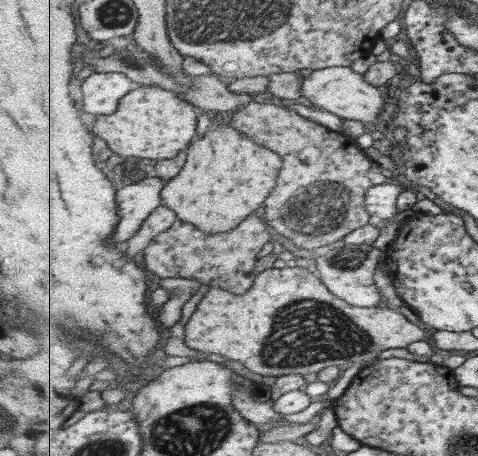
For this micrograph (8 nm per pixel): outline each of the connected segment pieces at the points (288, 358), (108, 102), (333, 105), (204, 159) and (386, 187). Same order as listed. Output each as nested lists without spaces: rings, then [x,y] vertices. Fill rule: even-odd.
[[[289,265],[283,269],[265,269],[255,280],[255,288],[243,296],[225,292],[223,288],[211,288],[186,324],[186,344],[190,348],[239,360],[243,366],[263,376],[302,374],[311,383],[317,381],[319,372],[329,366],[346,368],[354,362],[371,362],[384,350],[406,349],[409,344],[424,340],[427,340],[427,332],[419,322],[410,322],[403,314],[383,304],[375,307],[353,306],[335,296],[317,278],[317,274],[305,276],[297,288],[289,288]]]
[[[85,72],[79,80],[80,102],[88,113],[115,114],[121,98],[135,87],[135,82],[122,72]]]
[[[336,66],[327,67],[321,70],[312,71],[312,73],[303,78],[302,96],[307,98],[313,105],[329,111],[341,119],[348,119],[372,127],[383,124],[381,117],[386,117],[388,107],[383,106],[382,87],[375,87],[365,82],[363,74],[354,72],[351,67]],[[380,115],[380,118],[379,118]]]
[[[229,122],[195,138],[187,166],[162,190],[163,204],[171,206],[179,220],[191,220],[207,234],[229,232],[263,206],[277,186],[282,168],[280,154],[257,144]]]
[[[394,181],[374,186],[366,192],[366,209],[371,216],[381,220],[395,220],[399,214],[397,198],[405,188]]]

